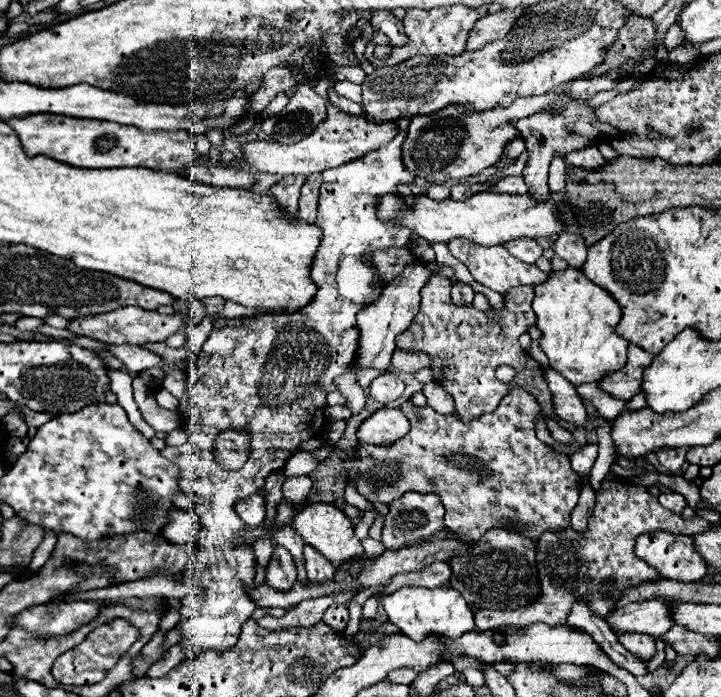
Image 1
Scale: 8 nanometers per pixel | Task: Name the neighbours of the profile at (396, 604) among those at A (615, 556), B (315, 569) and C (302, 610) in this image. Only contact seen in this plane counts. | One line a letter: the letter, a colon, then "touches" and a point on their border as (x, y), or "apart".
A: touches (473, 621)
B: apart
C: apart

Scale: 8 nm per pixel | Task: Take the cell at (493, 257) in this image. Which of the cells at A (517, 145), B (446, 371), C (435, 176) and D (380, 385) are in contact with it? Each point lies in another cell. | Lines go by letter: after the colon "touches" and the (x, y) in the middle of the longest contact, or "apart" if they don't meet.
A: apart
B: touches (519, 285)
C: apart
D: apart

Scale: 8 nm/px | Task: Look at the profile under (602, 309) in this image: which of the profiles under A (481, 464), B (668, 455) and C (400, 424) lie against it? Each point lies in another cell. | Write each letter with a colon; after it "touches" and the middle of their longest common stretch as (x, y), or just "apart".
A: apart
B: apart
C: apart

